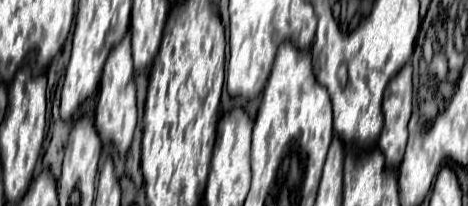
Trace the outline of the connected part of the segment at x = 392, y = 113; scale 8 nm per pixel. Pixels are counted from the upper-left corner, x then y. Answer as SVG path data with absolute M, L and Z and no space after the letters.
M411 63L403 65L399 75L391 79L387 91L383 95L383 131L379 135L379 149L385 155L387 167L399 167L407 143L407 123L411 117L411 101L413 101L413 69Z

